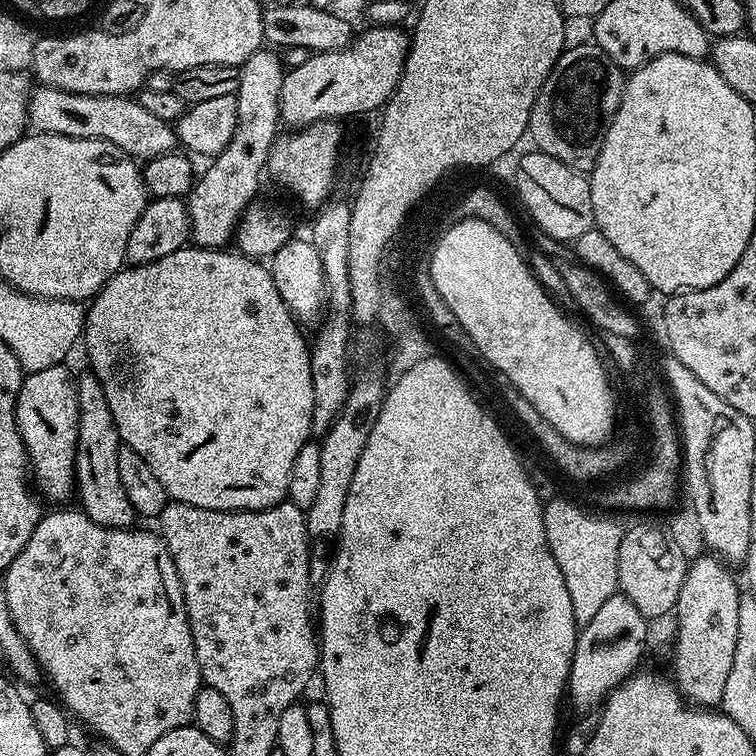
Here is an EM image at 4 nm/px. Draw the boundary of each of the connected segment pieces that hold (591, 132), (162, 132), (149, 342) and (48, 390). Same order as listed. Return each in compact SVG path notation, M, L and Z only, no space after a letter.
M596 43L565 47L530 114L527 135L536 143L533 144L535 151L550 154L550 158L558 158L558 162L581 174L591 173L610 130L610 122L622 102L625 83L625 73Z
M40 86L28 97L28 123L36 132L69 136L75 140L105 140L140 162L178 148L175 127L148 113L139 99L131 95L91 96Z
M185 246L174 250L174 254L166 254L166 258L158 258L149 264L121 268L104 283L102 290L87 305L82 348L88 351L88 360L92 363L91 375L96 376L98 382L102 382L102 390L106 390L106 402L110 402L110 414L114 414L114 426L121 441L142 454L142 458L146 458L146 466L154 470L154 478L162 482L175 503L223 512L257 512L285 503L290 486L290 470L294 470L294 458L312 436L312 354L309 341L304 341L304 336L300 333L301 325L297 317L293 316L286 302L282 302L278 286L274 286L271 271L265 265L263 268L259 259L248 257L236 250L228 251Z
M55 364L50 366L50 370L27 373L16 399L18 434L28 455L35 491L45 501L73 499L76 487L76 443L80 415L76 381L73 373L68 373L66 369L64 364Z

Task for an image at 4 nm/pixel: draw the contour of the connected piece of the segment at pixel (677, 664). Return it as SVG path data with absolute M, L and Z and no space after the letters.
M707 554L707 555L708 556L700 556L697 558L697 560L693 559L691 561L691 563L689 563L688 573L686 574L686 578L682 582L682 590L678 594L678 602L676 603L676 606L674 609L674 617L676 616L676 624L677 624L677 628L676 628L676 653L674 653L672 656L672 672L673 673L671 672L671 675L674 677L674 683L676 685L676 687L679 688L681 696L683 696L685 700L687 700L697 706L716 706L716 705L719 705L721 703L721 701L723 701L724 695L726 694L726 678L730 678L730 666L734 666L734 650L738 650L738 630L740 629L740 619L738 618L738 606L740 605L740 598L742 595L741 585L738 583L738 580L737 580L738 585L736 585L736 580L734 577L732 577L731 570L728 569L731 567L729 567L729 565L727 563L725 563L725 561L717 558L715 555L712 555L712 554Z

